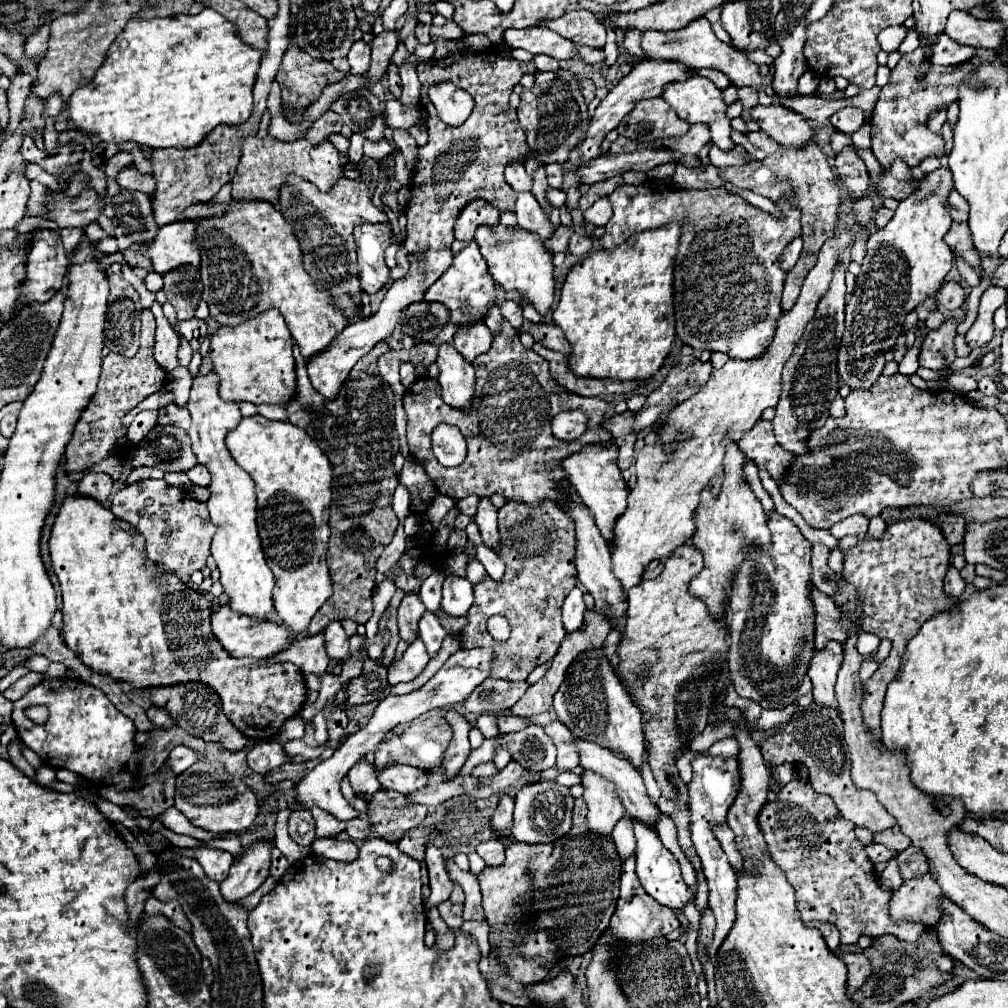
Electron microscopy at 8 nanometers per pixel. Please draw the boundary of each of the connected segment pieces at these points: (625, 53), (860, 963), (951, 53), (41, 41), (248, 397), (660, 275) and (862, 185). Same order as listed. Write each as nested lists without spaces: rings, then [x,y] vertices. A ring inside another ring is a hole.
[[[630,29],[625,33],[623,40],[623,48],[619,50],[619,54],[625,58],[627,64],[633,64],[635,60],[645,60],[645,52],[641,48],[641,34],[637,34],[637,30]]]
[[[859,952],[857,956],[855,954],[843,954],[841,958],[849,970],[849,974],[847,974],[847,996],[851,998],[859,990],[859,986],[863,984],[865,976],[871,974],[871,964],[863,952]]]
[[[941,34],[941,40],[937,46],[933,46],[933,64],[947,64],[955,66],[961,62],[969,62],[975,56],[975,48],[963,46],[955,40],[951,40],[947,34]]]
[[[43,24],[39,30],[31,34],[31,38],[25,44],[25,58],[43,58],[47,52],[47,40],[49,40],[49,24]]]
[[[267,310],[257,318],[235,326],[219,328],[211,338],[213,370],[219,374],[219,396],[233,402],[287,406],[297,394],[293,338],[279,310]]]
[[[667,224],[663,228],[657,230],[645,230],[641,234],[633,234],[631,238],[627,238],[621,246],[617,246],[615,250],[599,250],[593,252],[585,258],[581,258],[565,276],[563,288],[561,288],[561,298],[559,304],[553,312],[553,320],[555,324],[565,332],[567,340],[573,346],[573,354],[569,356],[569,364],[571,370],[577,376],[585,376],[585,378],[613,378],[613,380],[647,380],[651,378],[661,364],[665,362],[667,354],[673,348],[675,342],[675,314],[673,314],[673,266],[675,266],[675,256],[677,256],[677,246],[679,246],[679,238],[681,238],[681,226],[679,224]]]
[[[845,148],[841,154],[835,158],[835,168],[839,170],[839,178],[851,192],[853,200],[861,198],[867,188],[869,188],[869,174],[865,168],[865,162],[857,156],[853,148]]]

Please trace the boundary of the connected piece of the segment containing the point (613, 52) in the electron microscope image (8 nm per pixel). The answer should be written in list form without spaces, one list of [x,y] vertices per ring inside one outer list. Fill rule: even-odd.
[[[607,30],[607,36],[609,36],[609,44],[605,46],[605,66],[611,68],[617,60],[617,46],[615,46],[615,34],[611,30]]]

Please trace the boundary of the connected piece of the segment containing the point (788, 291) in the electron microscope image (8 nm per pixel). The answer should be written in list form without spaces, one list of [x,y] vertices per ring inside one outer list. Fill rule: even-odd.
[[[813,142],[803,150],[789,150],[789,148],[779,148],[771,158],[765,158],[763,162],[751,162],[745,164],[743,168],[737,166],[729,166],[725,168],[725,174],[719,174],[721,178],[733,182],[739,188],[749,188],[769,200],[779,200],[783,194],[787,196],[787,190],[791,190],[791,204],[801,210],[801,238],[803,238],[803,252],[795,264],[795,268],[787,274],[785,280],[785,290],[783,290],[783,300],[781,300],[781,308],[783,312],[789,312],[791,306],[795,304],[801,284],[807,276],[807,272],[817,264],[817,254],[821,250],[821,246],[825,244],[825,240],[833,238],[837,222],[839,222],[839,206],[841,206],[841,190],[837,186],[837,178],[831,172],[831,166],[827,164],[827,158],[823,156],[821,148]],[[759,168],[759,184],[755,182],[755,170]]]

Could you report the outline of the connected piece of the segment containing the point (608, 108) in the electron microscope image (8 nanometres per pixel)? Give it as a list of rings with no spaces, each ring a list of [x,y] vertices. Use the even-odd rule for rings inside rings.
[[[645,60],[645,62],[641,62],[641,64],[635,64],[633,70],[631,70],[623,80],[619,80],[619,82],[611,88],[609,96],[597,106],[597,110],[595,110],[595,114],[593,114],[593,118],[591,118],[591,126],[589,126],[589,130],[585,132],[581,144],[571,150],[569,160],[567,160],[569,166],[563,170],[563,184],[561,184],[561,190],[567,194],[565,206],[567,206],[569,210],[577,208],[579,198],[581,198],[581,192],[579,192],[581,178],[575,174],[575,170],[577,170],[579,166],[583,166],[583,164],[587,164],[587,162],[591,162],[591,160],[595,160],[595,158],[601,156],[601,142],[603,142],[603,138],[605,138],[613,128],[617,128],[617,124],[623,120],[623,116],[629,114],[629,110],[633,108],[633,102],[639,102],[639,100],[643,100],[643,98],[661,96],[667,84],[671,84],[671,82],[683,82],[683,80],[687,80],[687,78],[693,76],[693,74],[695,74],[693,68],[689,68],[689,66],[685,66],[685,64],[681,64],[681,62],[675,62],[675,60]]]

